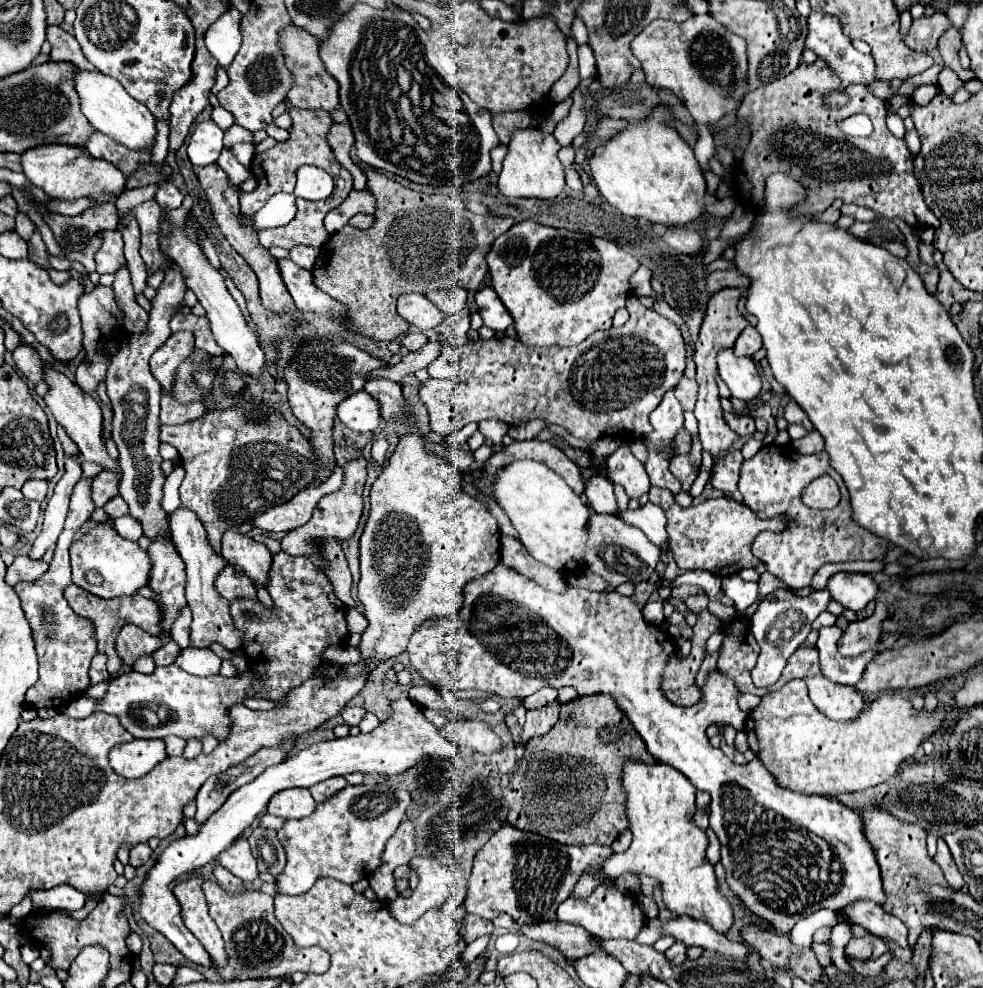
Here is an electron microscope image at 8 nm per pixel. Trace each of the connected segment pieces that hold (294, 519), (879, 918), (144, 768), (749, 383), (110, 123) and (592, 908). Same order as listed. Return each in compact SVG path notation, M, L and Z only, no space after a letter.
M334 467L334 473L326 481L322 481L316 487L308 487L308 489L300 491L294 499L290 499L284 505L268 509L266 513L258 515L252 521L252 525L264 529L266 533L286 533L290 529L302 527L312 517L312 511L314 511L316 503L320 501L320 497L340 489L342 481L344 481L344 469Z
M856 901L854 905L846 907L844 915L850 923L858 923L860 927L868 929L872 935L894 941L898 947L908 947L904 923L888 915L882 909L882 905L876 905L870 901Z
M132 739L110 751L110 765L118 775L136 779L152 771L162 757L166 757L162 739Z
M720 349L718 371L734 397L750 401L760 393L760 375L750 357L736 357L732 349Z
M76 69L74 71L74 89L78 91L80 109L82 109L84 117L90 121L90 125L94 129L110 135L112 139L120 141L122 145L126 145L130 149L144 149L154 143L156 121L154 121L152 113L140 101L130 97L126 93L126 89L122 89L122 85L114 77L108 77L100 71Z
M606 885L596 887L596 891L590 897L582 899L582 901L566 899L558 907L556 917L558 917L558 921L580 925L592 935L607 940L618 938L634 939L636 933L640 931L640 927L646 923L646 915L642 913L636 899L632 899L630 895L618 891L616 887L606 887Z

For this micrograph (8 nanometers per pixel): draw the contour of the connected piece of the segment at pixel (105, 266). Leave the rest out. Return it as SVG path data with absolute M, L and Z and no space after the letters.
M118 229L114 231L104 231L104 243L96 253L96 265L98 265L98 273L116 273L116 269L120 269L126 259L124 259L124 241L122 241L122 233Z

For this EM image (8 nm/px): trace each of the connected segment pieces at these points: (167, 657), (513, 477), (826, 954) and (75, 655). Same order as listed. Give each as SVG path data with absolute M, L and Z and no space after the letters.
M170 639L166 645L162 645L162 647L152 655L152 659L154 659L156 665L170 665L170 663L174 663L178 651L180 651L180 649L178 649L176 643Z
M512 461L498 469L492 483L492 493L496 503L510 517L518 539L536 561L558 571L576 571L584 567L584 527L590 513L558 473L538 461Z
M830 943L812 945L812 951L816 953L816 957L818 957L818 963L820 963L822 967L828 967L828 965L832 965L832 959L830 959L830 951L832 951L832 947L830 947Z
M94 477L80 479L78 485L74 487L74 493L70 497L70 513L68 513L64 531L58 537L56 553L54 553L54 559L52 559L46 575L42 575L34 583L18 583L14 587L16 595L22 601L26 619L32 627L32 635L36 641L36 653L38 653L38 661L40 661L40 679L36 681L36 685L32 685L26 691L26 705L30 705L34 709L60 707L60 705L80 697L90 687L88 669L90 669L92 657L96 655L94 629L90 627L90 621L86 621L86 619L82 621L82 617L78 617L70 609L62 591L64 591L64 587L68 587L72 583L70 581L70 559L68 559L68 549L72 545L72 537L96 509L94 501L90 499L90 483L92 481L94 481Z

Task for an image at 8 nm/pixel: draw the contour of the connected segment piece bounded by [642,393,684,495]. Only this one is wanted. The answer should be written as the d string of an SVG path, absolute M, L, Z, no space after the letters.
M666 393L662 403L650 413L650 423L654 431L644 437L644 445L648 449L648 459L644 463L646 473L650 477L652 487L666 487L672 495L682 491L680 481L670 473L668 465L674 457L674 437L684 427L684 409L674 397L674 393Z

